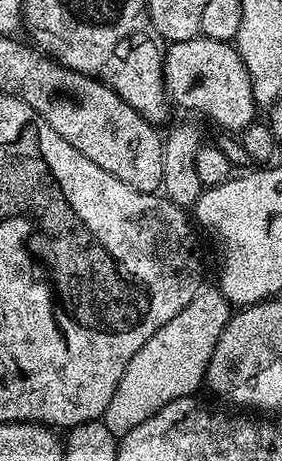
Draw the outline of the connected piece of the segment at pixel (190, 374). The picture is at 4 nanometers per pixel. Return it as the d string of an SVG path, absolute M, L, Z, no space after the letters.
M200 288L199 294L165 327L161 327L129 359L129 367L125 367L125 375L121 375L121 383L117 383L117 391L113 399L109 399L109 407L101 418L104 425L116 435L122 435L137 423L145 423L161 407L173 403L182 397L192 396L198 385L204 384L209 359L213 355L213 347L217 347L217 339L225 331L228 321L233 316L233 306L218 288Z

